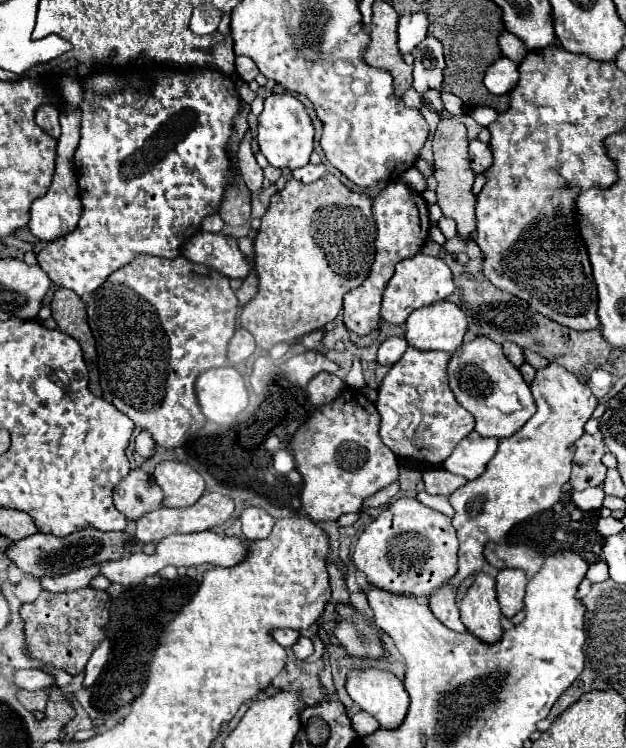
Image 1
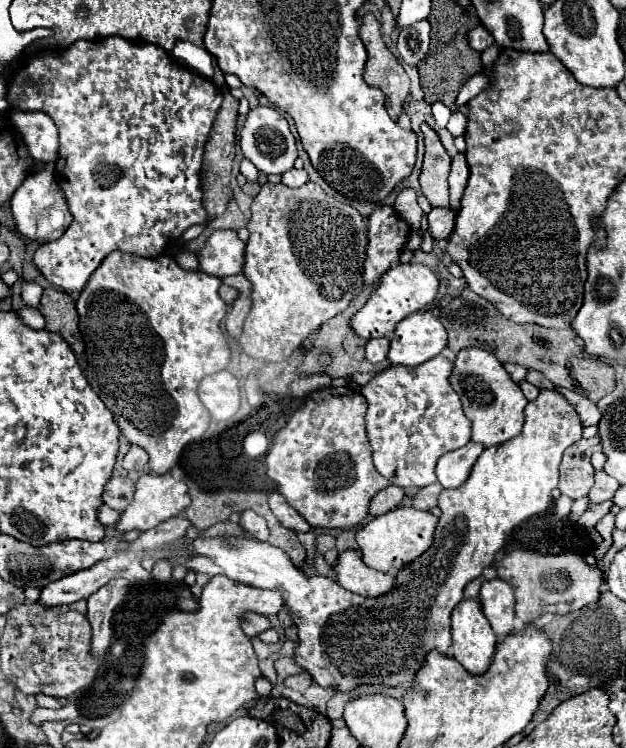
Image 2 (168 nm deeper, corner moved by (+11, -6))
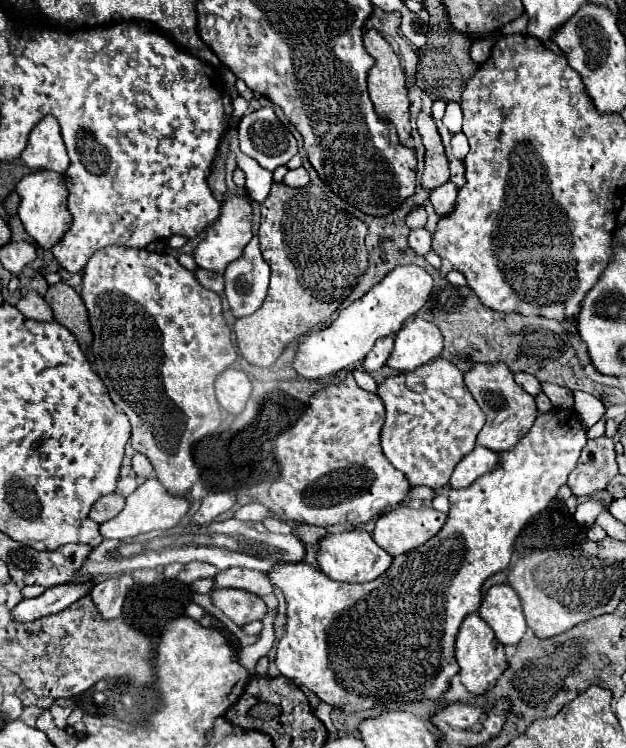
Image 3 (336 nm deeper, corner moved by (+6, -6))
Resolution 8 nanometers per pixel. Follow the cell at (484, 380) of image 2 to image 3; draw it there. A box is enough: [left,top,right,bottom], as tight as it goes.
[464,364,538,452]

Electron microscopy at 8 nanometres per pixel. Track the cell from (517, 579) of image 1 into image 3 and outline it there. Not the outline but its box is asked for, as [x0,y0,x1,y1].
[478,584,526,646]

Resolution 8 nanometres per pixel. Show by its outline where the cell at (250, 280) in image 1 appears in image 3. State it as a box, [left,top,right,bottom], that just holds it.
[194,268,224,292]

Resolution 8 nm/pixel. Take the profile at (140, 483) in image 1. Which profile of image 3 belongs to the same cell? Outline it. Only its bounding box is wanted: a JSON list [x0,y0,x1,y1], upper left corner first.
[116,478,136,496]

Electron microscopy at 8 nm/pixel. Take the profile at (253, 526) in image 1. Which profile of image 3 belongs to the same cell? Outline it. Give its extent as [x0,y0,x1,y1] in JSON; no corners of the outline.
[264,518,292,534]

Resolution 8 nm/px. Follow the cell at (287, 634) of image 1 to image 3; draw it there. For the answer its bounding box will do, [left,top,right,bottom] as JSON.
[212,588,268,626]

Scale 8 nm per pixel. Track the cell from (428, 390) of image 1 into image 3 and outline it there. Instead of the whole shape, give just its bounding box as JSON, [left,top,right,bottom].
[376,360,484,488]

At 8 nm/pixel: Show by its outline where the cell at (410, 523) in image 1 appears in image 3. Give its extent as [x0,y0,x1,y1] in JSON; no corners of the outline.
[372,506,446,556]

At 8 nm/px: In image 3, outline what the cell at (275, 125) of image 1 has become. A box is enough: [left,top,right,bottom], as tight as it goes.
[238,108,298,172]

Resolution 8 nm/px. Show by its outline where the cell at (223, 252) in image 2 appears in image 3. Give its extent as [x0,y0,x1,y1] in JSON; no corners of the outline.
[194,192,252,274]

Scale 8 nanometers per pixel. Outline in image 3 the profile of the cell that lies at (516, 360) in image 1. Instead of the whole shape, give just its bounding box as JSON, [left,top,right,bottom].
[514,372,542,396]

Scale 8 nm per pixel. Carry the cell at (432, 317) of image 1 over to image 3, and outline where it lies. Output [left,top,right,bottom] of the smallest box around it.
[386,318,442,372]

